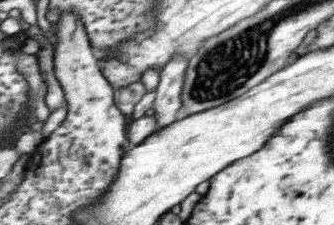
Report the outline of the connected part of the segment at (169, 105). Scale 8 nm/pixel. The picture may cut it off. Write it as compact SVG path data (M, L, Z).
M173 55L170 62L159 70L159 81L155 88L155 99L150 109L155 117L155 131L163 129L169 123L177 121L182 102L181 88L188 60L183 55Z

